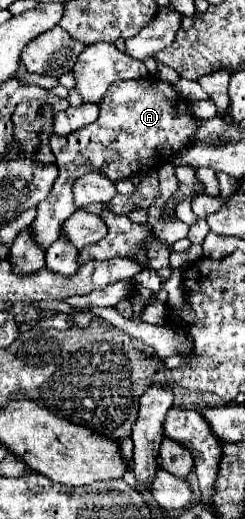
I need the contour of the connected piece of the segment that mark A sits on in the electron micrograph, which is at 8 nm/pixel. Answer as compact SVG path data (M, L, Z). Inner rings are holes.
M143 77L133 81L113 83L99 103L99 119L83 131L59 137L51 135L51 149L57 157L55 165L59 177L51 189L51 195L37 205L37 217L31 227L35 227L35 239L47 249L61 231L61 225L75 211L71 191L73 183L89 171L99 171L111 181L127 179L135 173L149 173L157 165L165 165L171 155L179 153L187 143L197 141L197 129L203 121L191 113L191 105L181 93L155 77Z

